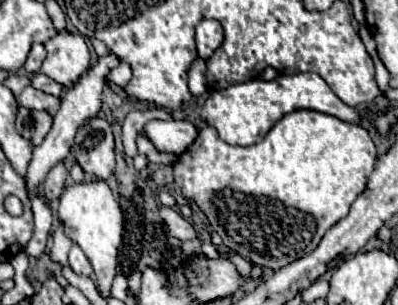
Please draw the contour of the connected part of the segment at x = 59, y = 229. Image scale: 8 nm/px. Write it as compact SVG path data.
M58 224L52 232L52 246L50 246L50 260L68 266L68 250L72 246L72 240L64 234L64 224Z

